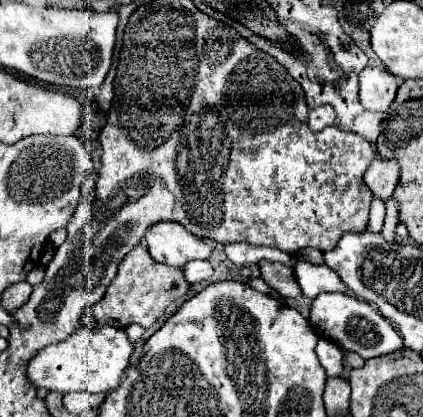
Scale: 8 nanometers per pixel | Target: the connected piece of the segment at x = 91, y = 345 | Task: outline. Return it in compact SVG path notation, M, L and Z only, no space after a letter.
M79 326L67 340L49 344L39 350L27 364L27 380L35 388L47 388L51 392L111 392L119 388L123 380L123 372L129 366L129 358L133 354L133 344L129 342L123 328L99 326L89 330Z

